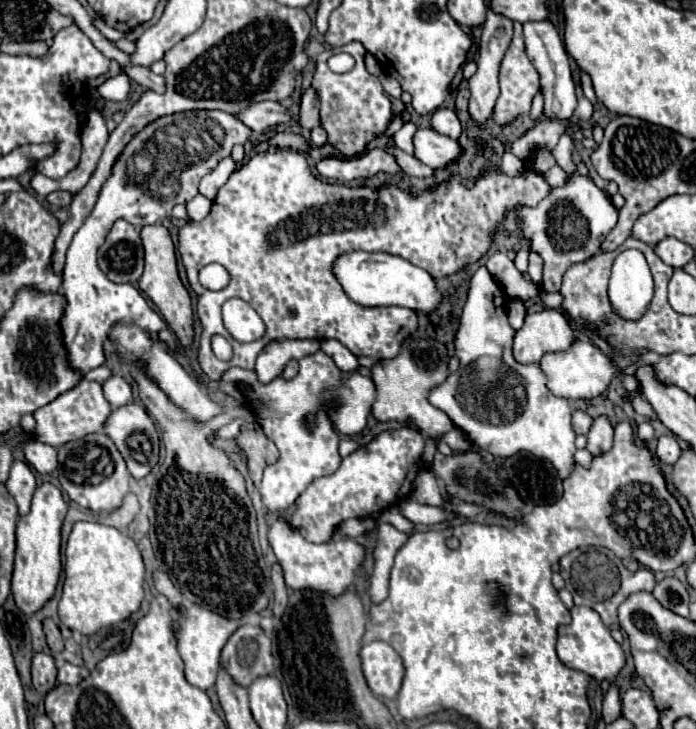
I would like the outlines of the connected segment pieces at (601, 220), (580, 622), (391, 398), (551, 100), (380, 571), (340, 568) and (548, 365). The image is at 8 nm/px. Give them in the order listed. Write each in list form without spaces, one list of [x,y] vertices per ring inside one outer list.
[[[562,136],[552,154],[558,166],[568,174],[568,182],[560,188],[552,188],[538,206],[514,206],[514,214],[522,224],[522,234],[530,242],[530,250],[540,254],[544,260],[542,288],[546,292],[558,292],[566,268],[592,258],[598,252],[602,240],[618,222],[618,212],[610,196],[600,190],[590,178],[576,174],[574,140],[570,136]]]
[[[574,606],[570,612],[572,612],[572,622],[558,628],[558,644],[556,644],[558,658],[568,668],[580,670],[598,682],[614,680],[626,662],[622,646],[610,636],[610,630],[602,624],[600,616],[594,610],[586,606]]]
[[[408,336],[402,346],[400,346],[400,354],[396,358],[390,360],[380,360],[378,364],[374,364],[372,368],[372,380],[378,392],[378,398],[372,406],[372,414],[378,422],[388,422],[388,420],[400,420],[400,422],[412,422],[416,424],[422,432],[430,434],[436,440],[436,448],[450,456],[452,448],[446,442],[440,442],[438,436],[452,430],[454,424],[450,422],[450,418],[434,408],[426,396],[430,392],[430,388],[438,386],[440,382],[446,380],[448,376],[448,354],[446,354],[446,346],[438,340],[432,338],[414,338]]]
[[[550,18],[540,22],[526,22],[524,24],[524,40],[526,40],[526,54],[540,74],[540,92],[544,96],[544,116],[546,118],[570,118],[578,106],[576,84],[570,70],[570,60],[566,56],[564,44],[560,34],[556,32]]]
[[[380,524],[378,526],[378,536],[376,536],[376,548],[372,552],[374,556],[374,572],[370,576],[370,598],[374,600],[384,600],[386,598],[386,588],[388,588],[388,576],[390,568],[394,564],[394,556],[398,548],[408,540],[408,534],[392,528],[390,524]]]
[[[274,520],[268,530],[270,546],[276,554],[276,560],[282,566],[286,586],[292,590],[302,588],[322,588],[322,592],[342,592],[350,580],[356,580],[356,568],[364,560],[364,548],[350,538],[336,540],[330,544],[310,544],[300,532],[284,520]]]
[[[574,340],[572,346],[564,352],[548,352],[540,360],[540,368],[548,378],[548,388],[562,398],[568,400],[592,400],[606,392],[608,384],[616,376],[616,368],[612,360],[602,354],[590,340]]]

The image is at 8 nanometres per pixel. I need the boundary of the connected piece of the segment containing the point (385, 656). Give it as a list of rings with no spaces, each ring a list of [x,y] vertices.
[[[370,642],[360,648],[362,674],[376,696],[394,700],[402,686],[402,658],[386,642]]]

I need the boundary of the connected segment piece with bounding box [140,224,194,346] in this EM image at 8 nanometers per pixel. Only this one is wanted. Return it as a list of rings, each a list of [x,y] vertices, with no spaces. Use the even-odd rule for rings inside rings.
[[[154,224],[154,226],[144,226],[140,230],[140,238],[144,244],[144,274],[140,278],[140,290],[158,306],[160,316],[168,324],[170,330],[178,336],[182,346],[190,346],[194,330],[192,330],[192,302],[190,294],[180,282],[178,268],[176,268],[176,250],[170,238],[168,228]]]

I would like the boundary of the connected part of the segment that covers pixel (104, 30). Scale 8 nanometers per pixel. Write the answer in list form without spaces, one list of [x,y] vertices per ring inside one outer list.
[[[92,18],[92,23],[109,40],[116,41],[116,40],[119,40],[119,39],[125,37],[124,33],[121,33],[118,30],[109,27],[102,20],[98,20],[98,19]]]

